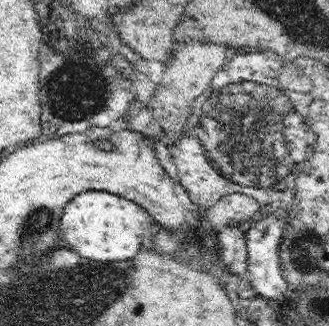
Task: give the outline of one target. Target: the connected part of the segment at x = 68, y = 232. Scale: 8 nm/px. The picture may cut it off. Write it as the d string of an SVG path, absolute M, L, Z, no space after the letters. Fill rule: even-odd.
M89 190L75 195L65 206L60 221L60 234L73 248L73 251L79 253L81 257L99 262L124 261L133 259L143 250L143 247L151 247L150 238L152 236L148 233L152 226L151 220L155 222L146 209L137 205L137 202L125 199L112 192Z

